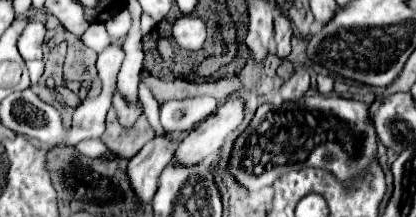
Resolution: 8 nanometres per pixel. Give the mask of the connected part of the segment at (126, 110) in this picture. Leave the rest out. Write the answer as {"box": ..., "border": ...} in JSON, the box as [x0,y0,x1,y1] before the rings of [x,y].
{"box":[113,88,143,128],"border":[[[115,88],[115,94],[113,94],[113,108],[115,108],[117,118],[119,118],[119,122],[121,122],[123,128],[131,128],[137,122],[137,118],[143,114],[139,106],[127,104],[125,98],[121,98],[121,94],[119,94],[117,88]]]}

